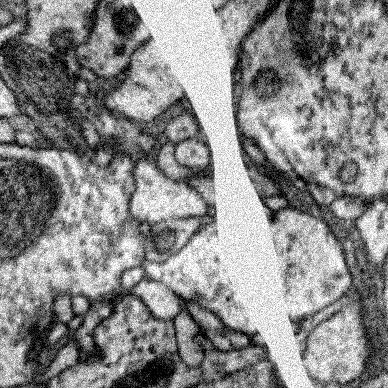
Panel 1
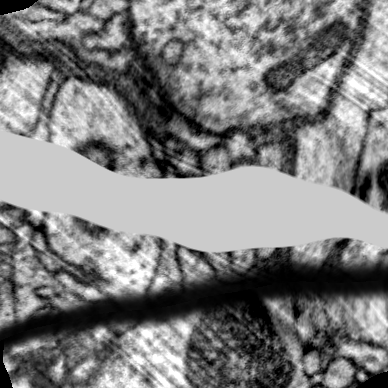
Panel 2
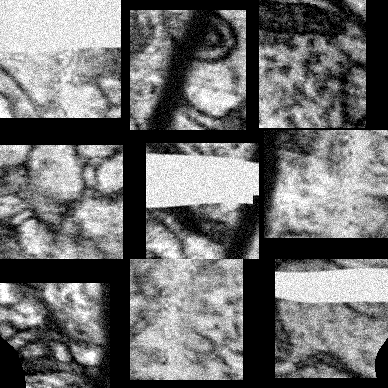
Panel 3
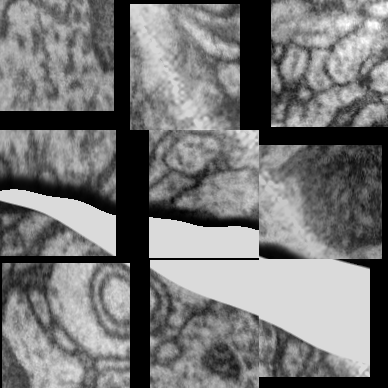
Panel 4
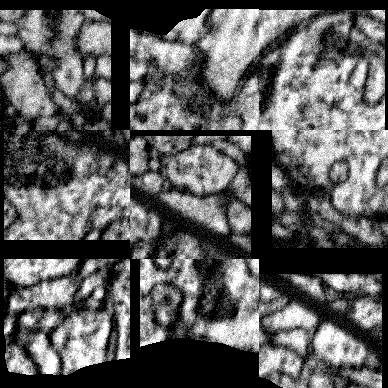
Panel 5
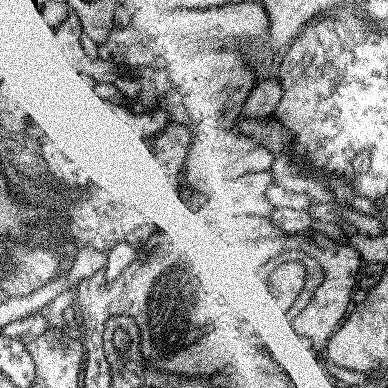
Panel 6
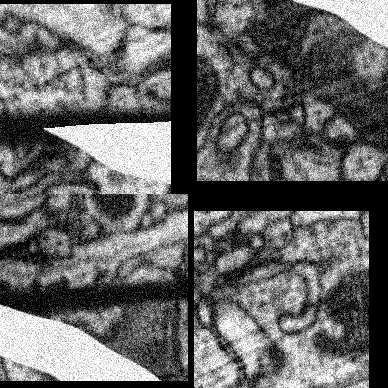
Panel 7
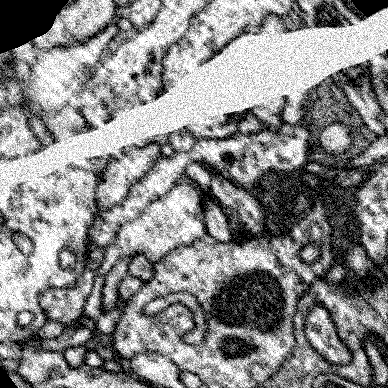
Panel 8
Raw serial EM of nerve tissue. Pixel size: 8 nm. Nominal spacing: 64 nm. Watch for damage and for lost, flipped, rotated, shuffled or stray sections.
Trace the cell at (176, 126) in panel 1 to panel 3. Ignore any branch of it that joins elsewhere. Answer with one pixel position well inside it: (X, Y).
(115, 89)

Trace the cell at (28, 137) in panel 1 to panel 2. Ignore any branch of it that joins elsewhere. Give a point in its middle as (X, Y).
(303, 326)

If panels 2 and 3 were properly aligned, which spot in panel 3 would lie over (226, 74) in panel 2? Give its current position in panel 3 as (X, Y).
(237, 301)

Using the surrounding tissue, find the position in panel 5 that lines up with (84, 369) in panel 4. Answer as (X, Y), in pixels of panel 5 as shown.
(311, 336)

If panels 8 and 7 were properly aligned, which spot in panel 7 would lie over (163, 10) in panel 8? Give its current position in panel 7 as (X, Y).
(67, 253)

